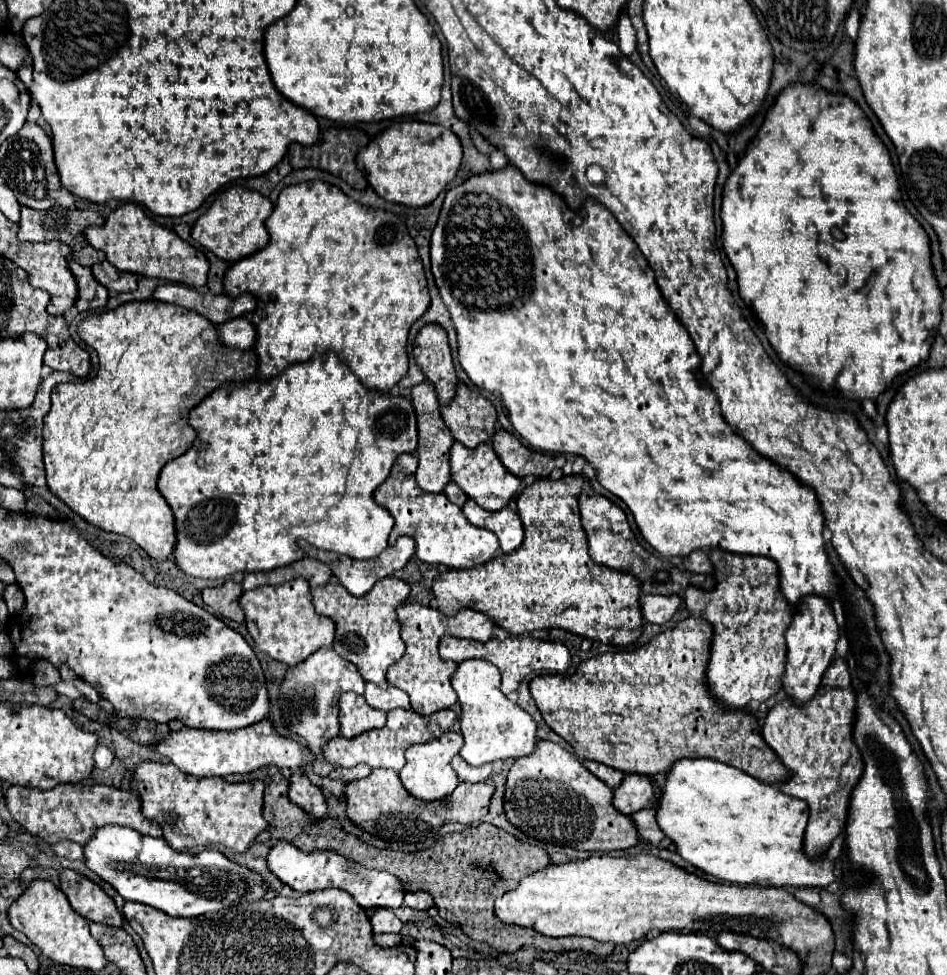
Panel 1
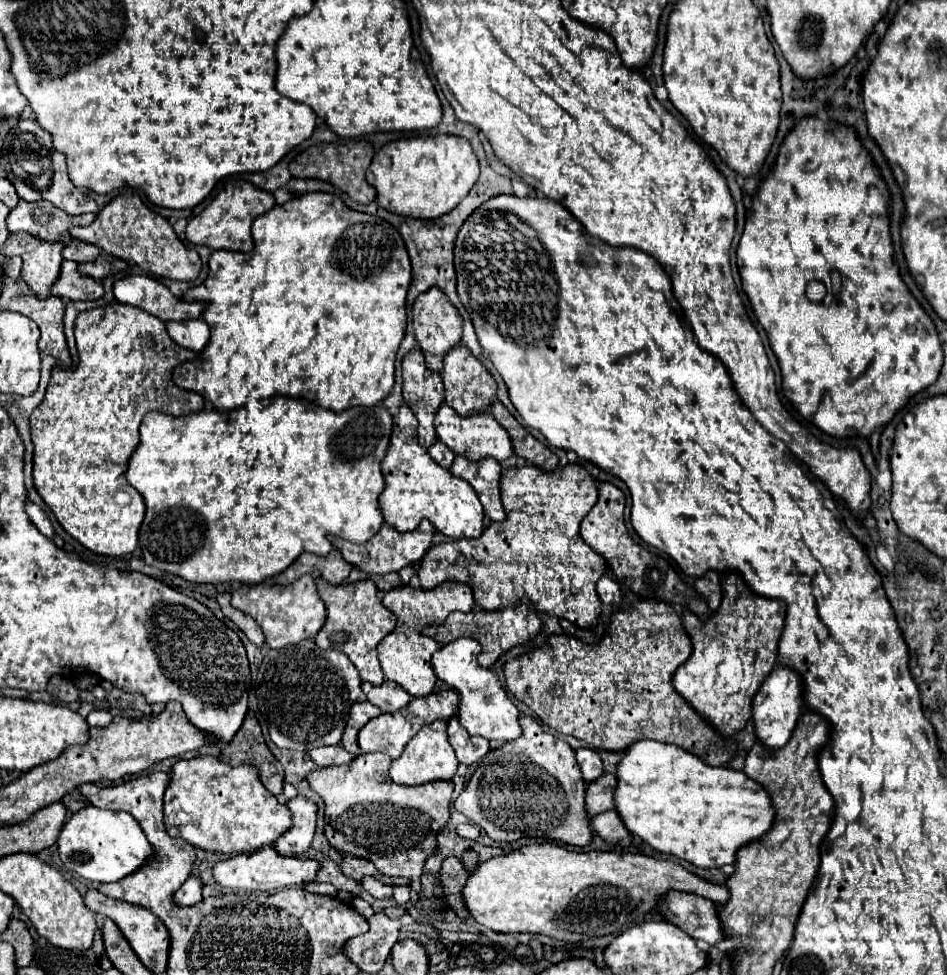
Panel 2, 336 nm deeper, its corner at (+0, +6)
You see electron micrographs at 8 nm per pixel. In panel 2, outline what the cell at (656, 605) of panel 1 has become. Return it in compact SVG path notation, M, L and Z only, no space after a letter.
M603 575L597 581L597 595L599 595L601 603L605 603L605 605L621 605L621 601L623 601L623 593L621 593L619 585L607 575Z

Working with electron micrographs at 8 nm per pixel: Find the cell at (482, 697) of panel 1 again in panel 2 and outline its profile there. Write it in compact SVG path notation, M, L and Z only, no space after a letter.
M459 637L441 649L431 657L431 665L435 675L451 685L461 695L459 703L459 723L467 729L469 735L481 735L489 741L513 741L521 735L519 727L519 709L513 705L513 701L507 697L501 681L491 669L485 669L477 663L477 655L481 653L481 645L471 637Z

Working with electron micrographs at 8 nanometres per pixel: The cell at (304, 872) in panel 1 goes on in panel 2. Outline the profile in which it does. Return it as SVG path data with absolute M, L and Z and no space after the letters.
M271 845L271 847L259 847L253 853L241 853L241 855L233 855L229 859L217 861L213 865L213 877L217 885L233 891L275 891L279 887L313 881L317 875L317 869L319 869L317 861L313 859L303 861L297 857L277 855L277 851L273 851L273 845Z

